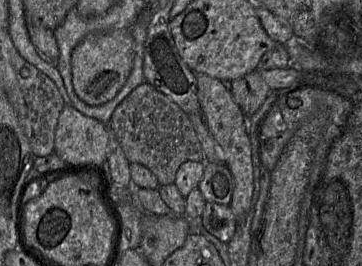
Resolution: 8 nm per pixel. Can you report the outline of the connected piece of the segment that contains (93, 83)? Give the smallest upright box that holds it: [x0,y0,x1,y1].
[71,28,134,106]

